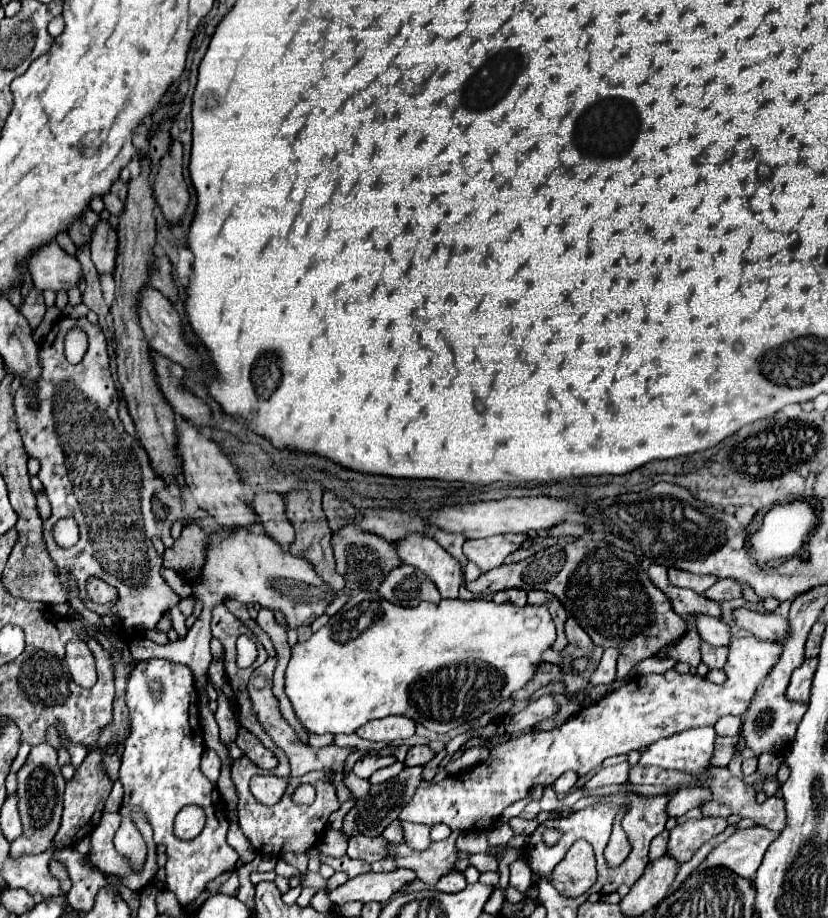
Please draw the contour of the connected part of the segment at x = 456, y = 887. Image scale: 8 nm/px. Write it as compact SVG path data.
M454 871L454 873L450 873L450 875L446 875L446 877L442 877L438 883L436 883L436 889L438 891L442 891L442 893L458 893L458 891L462 891L466 887L466 879L464 879L464 875L458 871Z

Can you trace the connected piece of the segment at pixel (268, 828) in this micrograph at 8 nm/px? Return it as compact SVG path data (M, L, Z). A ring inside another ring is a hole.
M246 755L234 760L231 764L231 777L234 787L236 787L236 793L238 793L238 821L240 821L242 833L246 835L250 845L258 853L266 853L266 855L274 855L274 857L280 857L284 853L304 853L310 847L314 847L320 841L320 837L328 825L328 817L340 809L340 801L338 801L336 787L332 785L332 781L320 771L310 771L302 777L292 779L292 783L280 803L266 807L266 805L258 803L250 791L250 779L257 772L262 772L262 770L254 765ZM302 783L310 783L312 787L316 787L316 801L312 805L296 805L292 801L294 791Z

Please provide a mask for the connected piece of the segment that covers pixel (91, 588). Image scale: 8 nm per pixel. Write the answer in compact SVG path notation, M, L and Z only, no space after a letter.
M90 579L88 581L88 595L90 595L90 599L94 603L114 603L116 597L118 597L116 589L110 587L110 585L106 585L100 579Z

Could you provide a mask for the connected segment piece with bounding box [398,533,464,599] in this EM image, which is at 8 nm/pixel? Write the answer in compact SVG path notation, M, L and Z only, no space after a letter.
M410 535L398 541L398 555L403 563L424 571L438 587L444 599L456 599L458 589L464 583L464 571L460 563L448 555L432 537Z

